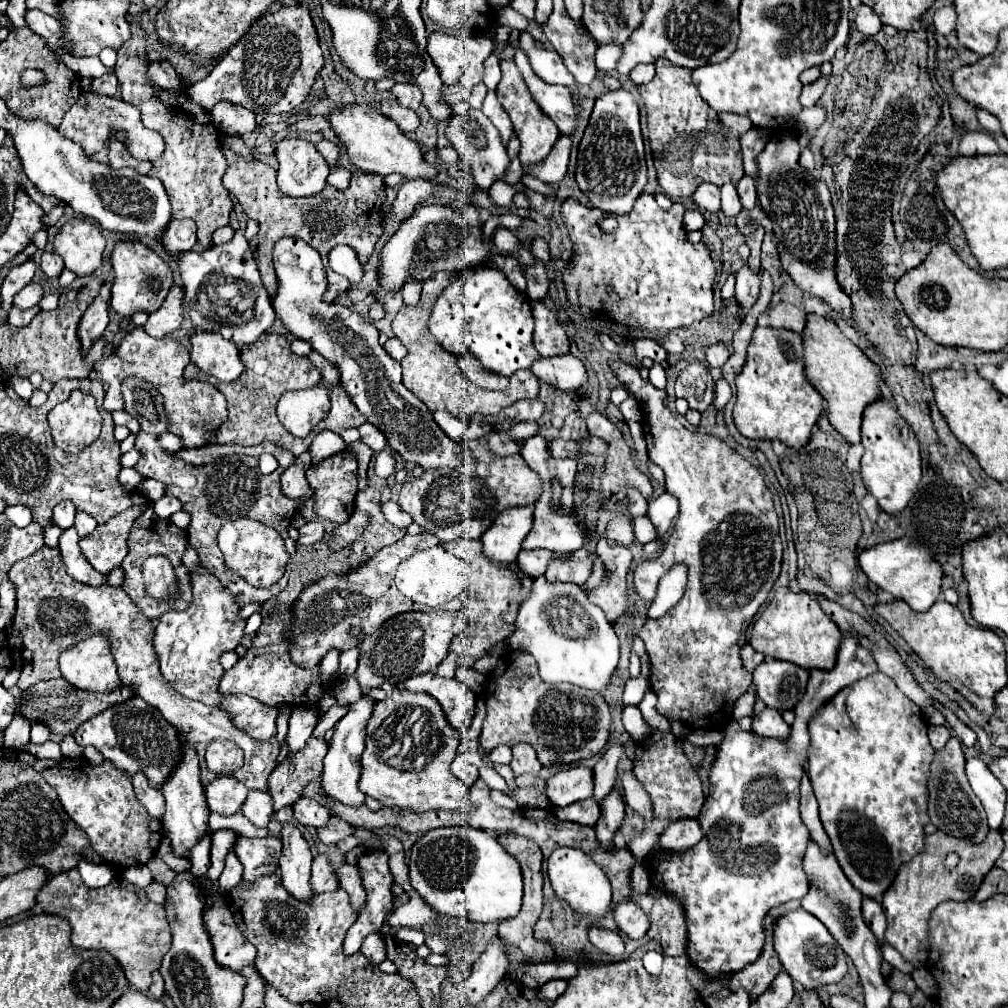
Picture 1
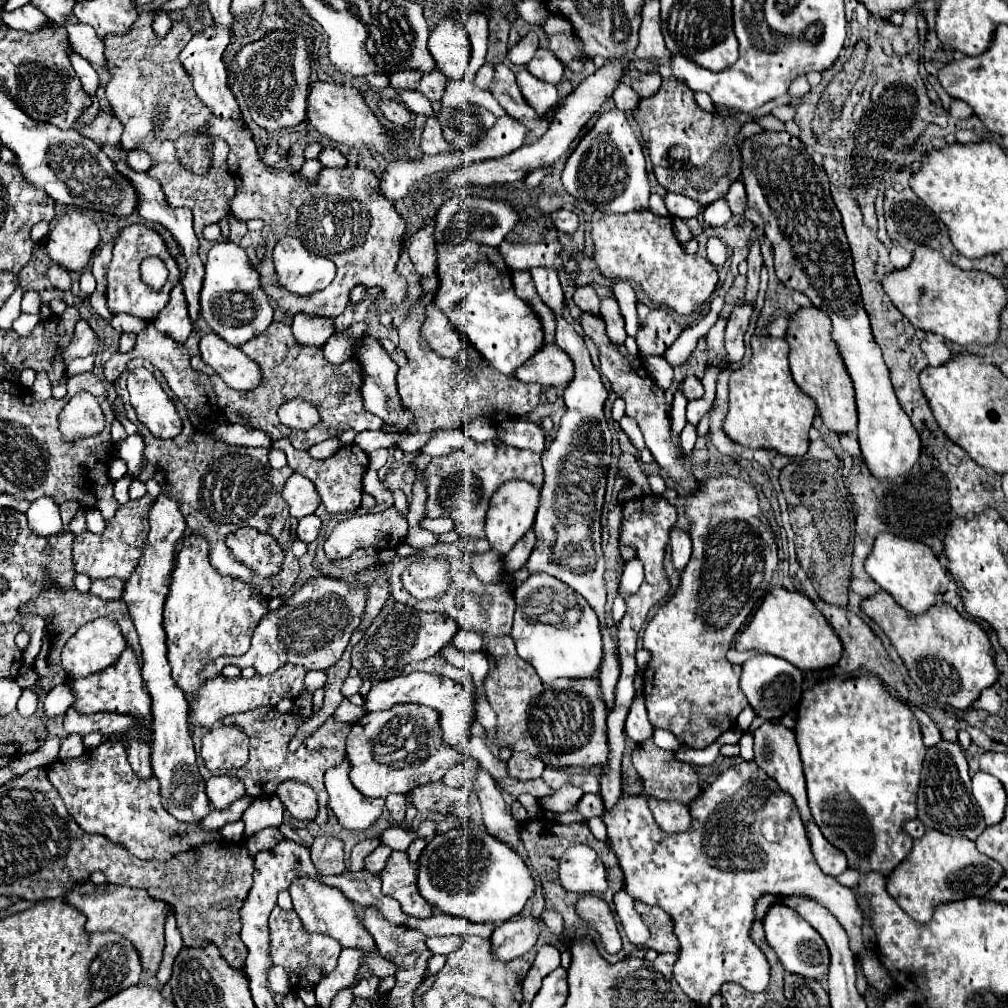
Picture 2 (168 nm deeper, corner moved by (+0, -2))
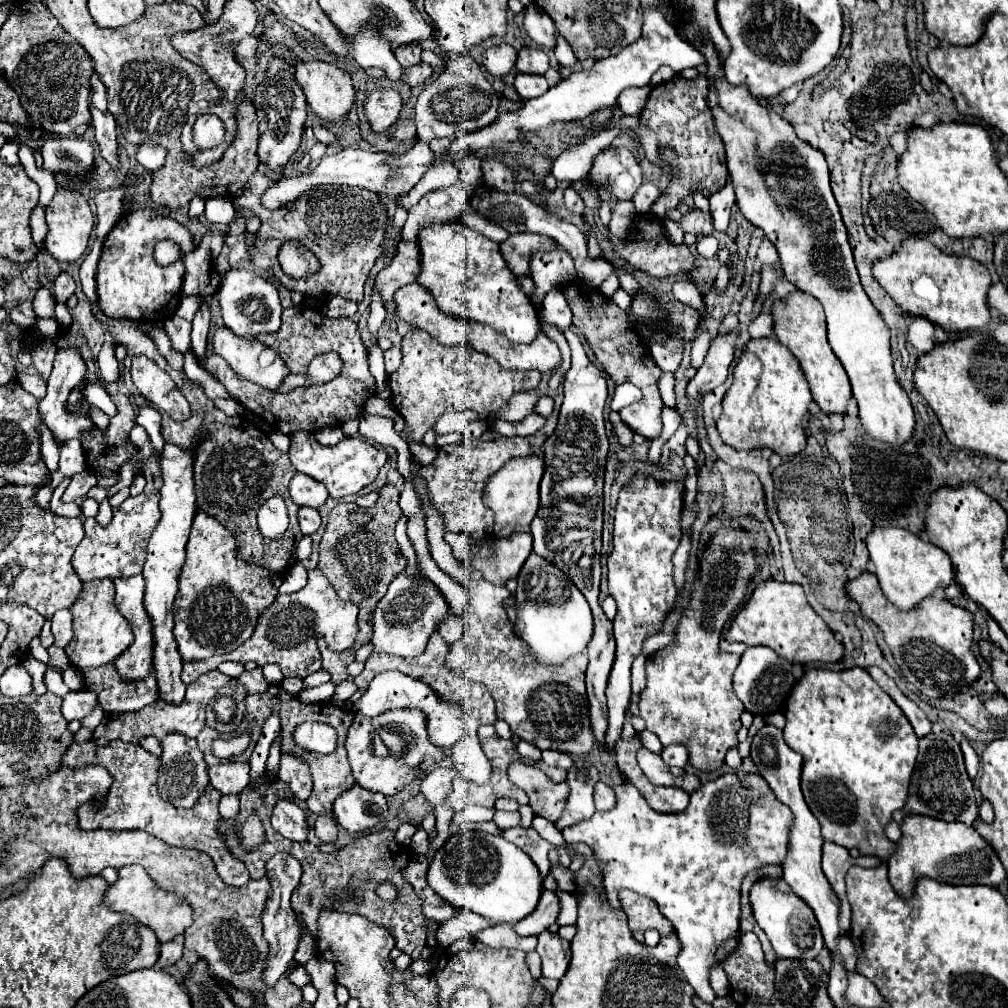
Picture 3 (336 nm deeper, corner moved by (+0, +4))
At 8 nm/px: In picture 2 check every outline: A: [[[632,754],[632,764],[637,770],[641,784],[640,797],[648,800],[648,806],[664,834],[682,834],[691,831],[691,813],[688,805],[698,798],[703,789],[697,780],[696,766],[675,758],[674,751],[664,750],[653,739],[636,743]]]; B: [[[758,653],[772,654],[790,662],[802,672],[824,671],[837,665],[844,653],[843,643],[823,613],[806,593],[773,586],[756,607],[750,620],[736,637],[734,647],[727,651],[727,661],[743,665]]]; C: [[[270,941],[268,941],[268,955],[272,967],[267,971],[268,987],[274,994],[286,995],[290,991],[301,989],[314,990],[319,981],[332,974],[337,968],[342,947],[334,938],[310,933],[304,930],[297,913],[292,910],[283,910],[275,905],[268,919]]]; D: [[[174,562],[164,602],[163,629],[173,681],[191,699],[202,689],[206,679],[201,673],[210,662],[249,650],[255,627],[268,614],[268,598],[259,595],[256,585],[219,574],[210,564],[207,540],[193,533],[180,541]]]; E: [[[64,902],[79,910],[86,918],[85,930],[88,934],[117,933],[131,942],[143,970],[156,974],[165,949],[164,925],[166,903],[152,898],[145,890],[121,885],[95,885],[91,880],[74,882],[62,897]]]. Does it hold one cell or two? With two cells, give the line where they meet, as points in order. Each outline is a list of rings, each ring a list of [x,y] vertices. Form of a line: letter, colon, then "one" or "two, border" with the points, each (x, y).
A: two, border (648, 800), (674, 800), (687, 805)
B: two, border (734, 646), (741, 651), (754, 649), (757, 653)
C: two, border (272, 965), (278, 964), (284, 969), (288, 984), (292, 990)
D: one
E: one

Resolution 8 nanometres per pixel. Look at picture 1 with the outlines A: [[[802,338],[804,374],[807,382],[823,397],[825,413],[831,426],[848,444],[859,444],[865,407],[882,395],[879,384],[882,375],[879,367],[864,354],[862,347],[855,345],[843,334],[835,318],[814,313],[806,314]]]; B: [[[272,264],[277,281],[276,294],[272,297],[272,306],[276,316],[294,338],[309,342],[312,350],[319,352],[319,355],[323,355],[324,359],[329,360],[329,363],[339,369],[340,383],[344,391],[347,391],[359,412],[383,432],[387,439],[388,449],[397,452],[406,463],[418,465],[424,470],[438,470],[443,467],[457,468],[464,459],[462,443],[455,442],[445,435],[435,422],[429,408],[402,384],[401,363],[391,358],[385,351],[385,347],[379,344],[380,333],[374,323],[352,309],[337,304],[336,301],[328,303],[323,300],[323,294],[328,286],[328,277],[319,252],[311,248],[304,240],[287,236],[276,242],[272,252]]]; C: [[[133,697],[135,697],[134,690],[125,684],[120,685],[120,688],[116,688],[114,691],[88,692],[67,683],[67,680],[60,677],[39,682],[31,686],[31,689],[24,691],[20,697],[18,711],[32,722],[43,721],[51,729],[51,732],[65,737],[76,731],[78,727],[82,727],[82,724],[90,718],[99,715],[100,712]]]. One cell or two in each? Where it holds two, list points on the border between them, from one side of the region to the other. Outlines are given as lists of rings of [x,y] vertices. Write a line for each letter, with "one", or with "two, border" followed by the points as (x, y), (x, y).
A: one
B: one
C: one

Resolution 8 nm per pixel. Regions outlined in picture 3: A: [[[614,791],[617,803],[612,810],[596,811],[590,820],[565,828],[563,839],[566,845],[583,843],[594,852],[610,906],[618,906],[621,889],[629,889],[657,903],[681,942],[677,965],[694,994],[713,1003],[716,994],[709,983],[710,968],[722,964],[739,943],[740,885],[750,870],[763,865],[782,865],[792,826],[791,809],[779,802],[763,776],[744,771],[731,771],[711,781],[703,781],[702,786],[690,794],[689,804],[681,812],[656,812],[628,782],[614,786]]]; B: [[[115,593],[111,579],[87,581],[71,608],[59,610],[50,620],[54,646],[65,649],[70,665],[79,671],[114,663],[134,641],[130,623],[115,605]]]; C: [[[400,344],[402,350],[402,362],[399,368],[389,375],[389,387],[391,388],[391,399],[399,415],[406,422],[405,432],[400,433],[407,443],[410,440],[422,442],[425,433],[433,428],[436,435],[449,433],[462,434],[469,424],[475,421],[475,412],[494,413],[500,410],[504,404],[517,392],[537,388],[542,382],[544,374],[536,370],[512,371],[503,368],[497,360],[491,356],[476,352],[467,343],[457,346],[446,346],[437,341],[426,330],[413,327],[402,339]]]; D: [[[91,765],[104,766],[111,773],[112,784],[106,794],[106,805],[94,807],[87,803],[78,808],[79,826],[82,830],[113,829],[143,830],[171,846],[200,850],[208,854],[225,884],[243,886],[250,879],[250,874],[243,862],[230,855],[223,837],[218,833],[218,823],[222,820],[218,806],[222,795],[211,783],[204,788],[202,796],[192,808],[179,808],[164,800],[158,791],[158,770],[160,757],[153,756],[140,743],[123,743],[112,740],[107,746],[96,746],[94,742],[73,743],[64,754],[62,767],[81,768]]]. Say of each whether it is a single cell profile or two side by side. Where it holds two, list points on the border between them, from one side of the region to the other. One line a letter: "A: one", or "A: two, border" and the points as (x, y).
A: one
B: two, border (70, 609), (73, 634), (66, 649)
C: two, border (474, 412), (468, 407), (445, 412), (432, 427)
D: one

